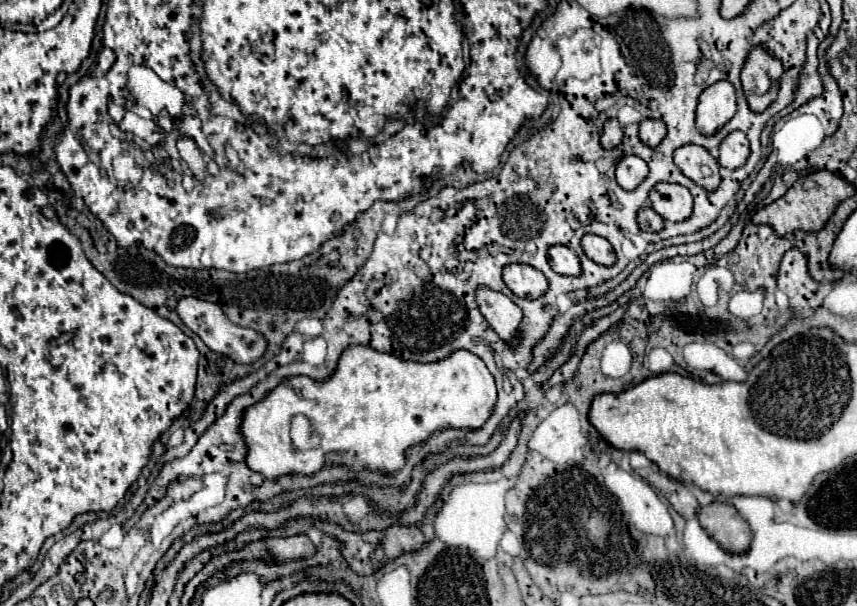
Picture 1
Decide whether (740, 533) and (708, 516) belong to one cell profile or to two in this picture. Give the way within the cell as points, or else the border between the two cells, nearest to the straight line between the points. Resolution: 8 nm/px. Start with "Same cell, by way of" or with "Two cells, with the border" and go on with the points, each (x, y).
Same cell, by way of (724, 520)

